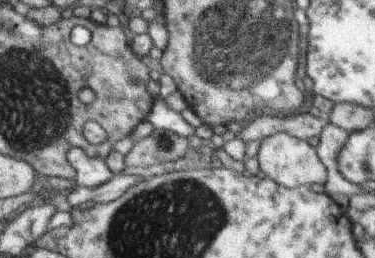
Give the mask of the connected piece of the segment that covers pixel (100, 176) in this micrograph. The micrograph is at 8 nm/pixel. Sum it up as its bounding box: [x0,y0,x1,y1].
[68,147,113,189]

